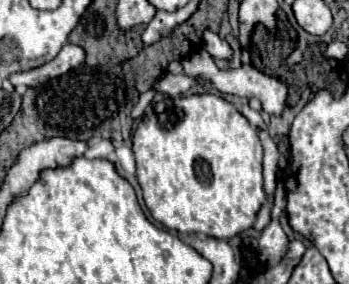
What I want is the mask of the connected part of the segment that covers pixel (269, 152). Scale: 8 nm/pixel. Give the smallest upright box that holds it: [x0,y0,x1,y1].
[258,129,280,207]

